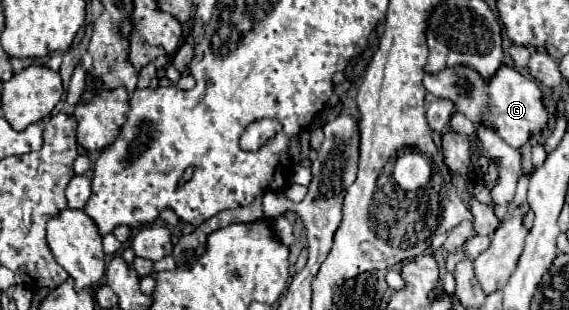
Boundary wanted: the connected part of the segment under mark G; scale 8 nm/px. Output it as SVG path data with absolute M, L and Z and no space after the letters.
M455 66L441 70L439 74L427 74L423 86L435 98L449 98L455 102L457 110L465 114L473 124L485 124L499 132L499 136L513 148L521 148L535 134L549 130L551 112L541 100L541 90L535 80L521 76L509 66L501 66L491 80L483 80L475 70Z

